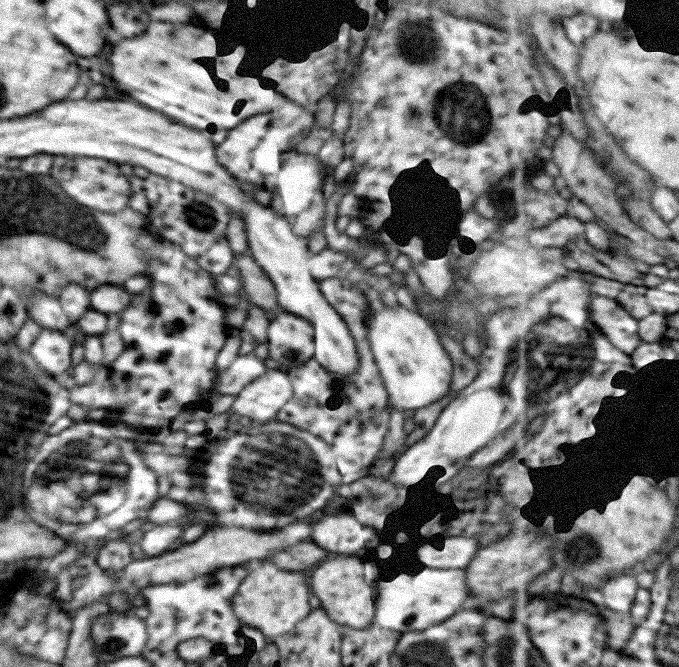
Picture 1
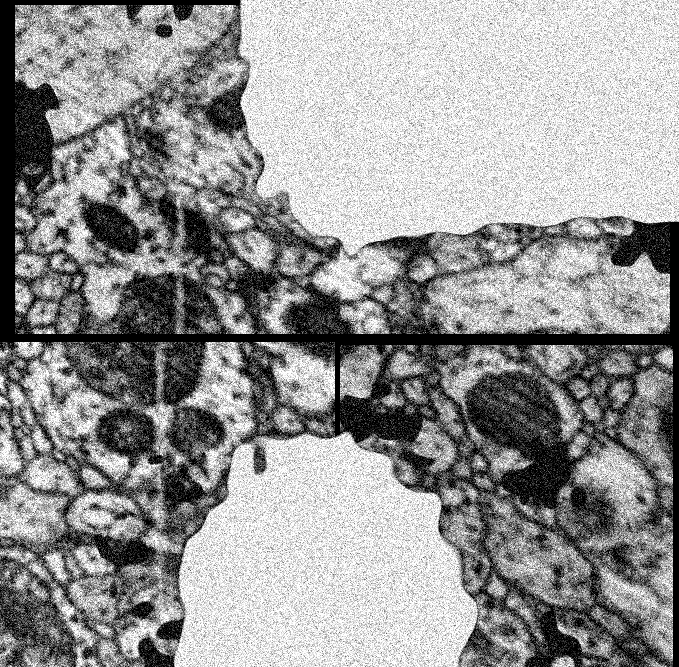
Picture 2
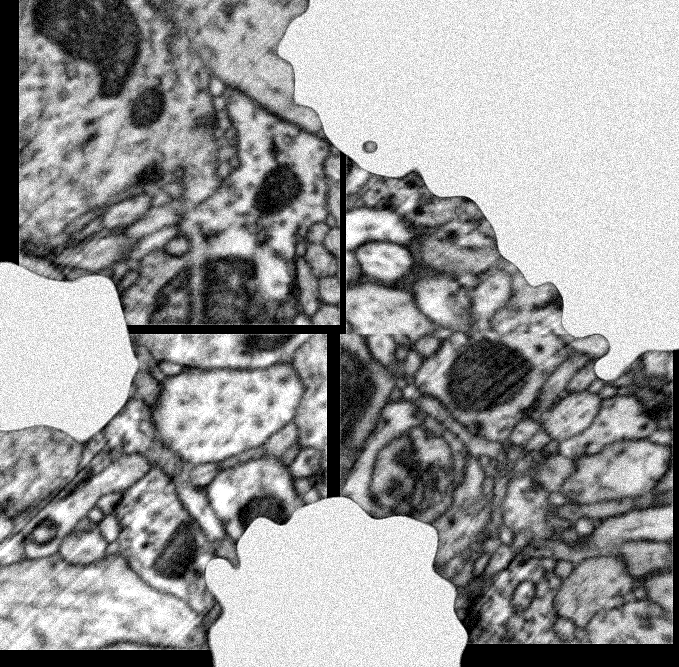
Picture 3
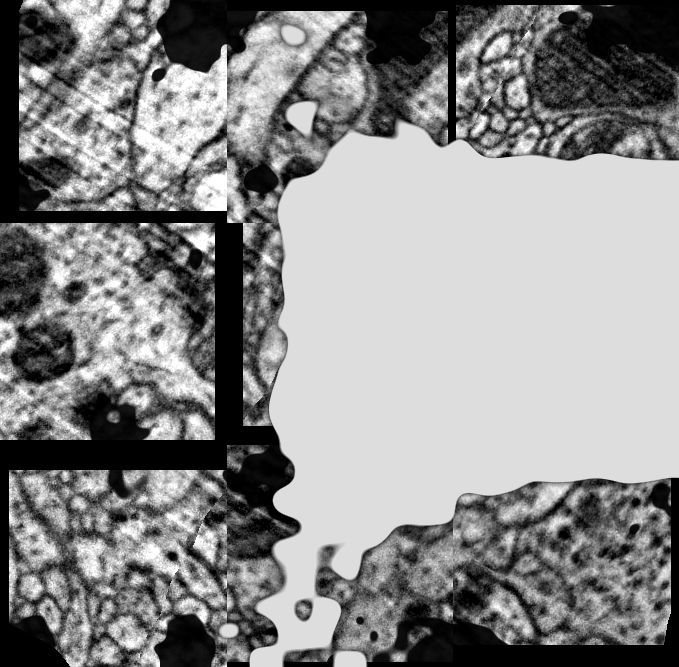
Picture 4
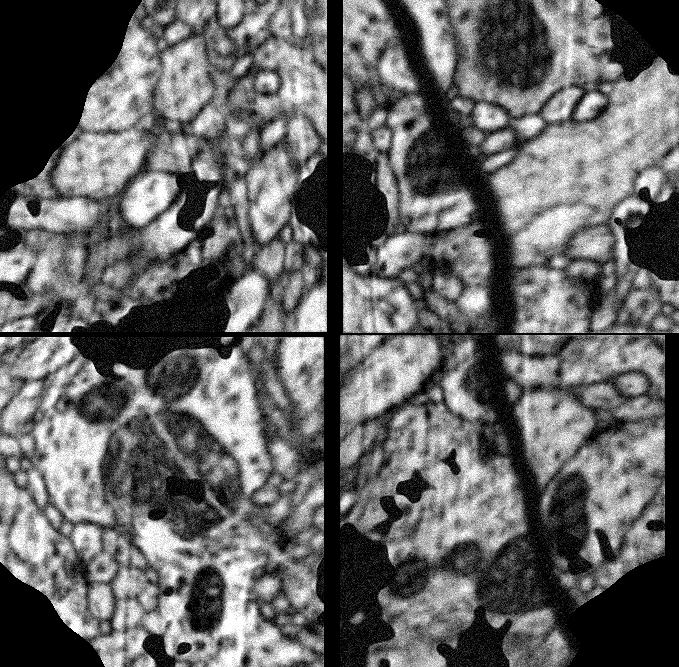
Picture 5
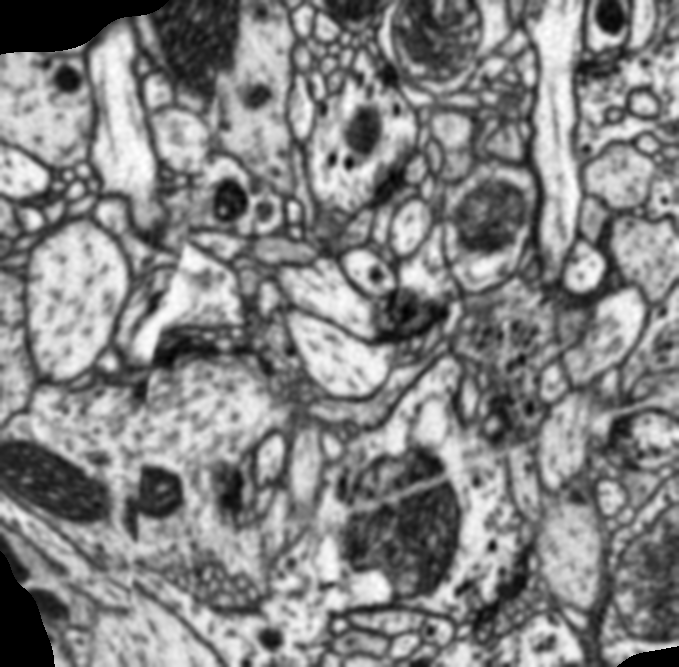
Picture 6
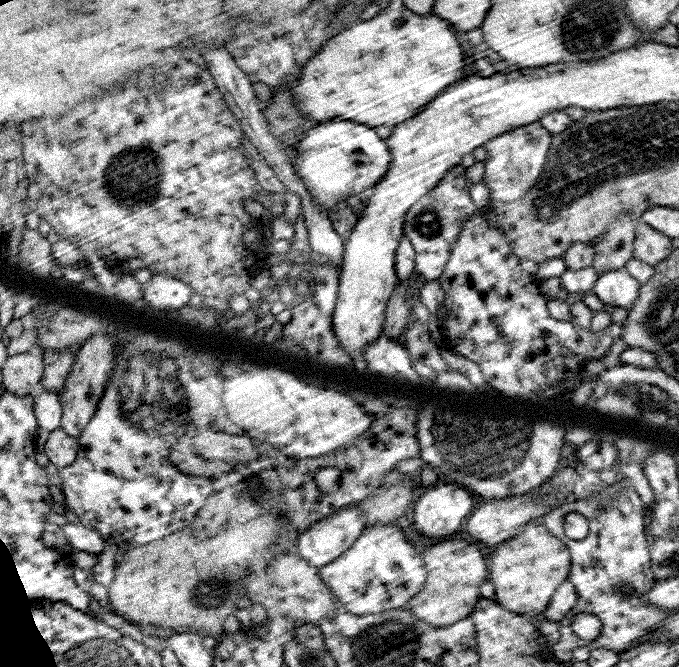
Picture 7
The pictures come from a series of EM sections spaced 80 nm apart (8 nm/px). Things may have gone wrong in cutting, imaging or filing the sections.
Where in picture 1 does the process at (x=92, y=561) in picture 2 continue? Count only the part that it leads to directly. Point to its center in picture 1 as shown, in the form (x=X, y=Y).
(x=619, y=592)

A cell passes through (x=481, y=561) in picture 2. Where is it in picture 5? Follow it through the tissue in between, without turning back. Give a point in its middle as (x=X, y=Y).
(x=311, y=89)

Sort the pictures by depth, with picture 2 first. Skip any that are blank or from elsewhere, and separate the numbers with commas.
2, 5, 3, 6, 4, 1, 7

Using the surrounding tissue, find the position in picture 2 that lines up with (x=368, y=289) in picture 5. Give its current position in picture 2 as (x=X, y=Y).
(x=370, y=363)

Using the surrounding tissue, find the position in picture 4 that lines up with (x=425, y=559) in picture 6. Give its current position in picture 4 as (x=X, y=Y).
(x=248, y=536)

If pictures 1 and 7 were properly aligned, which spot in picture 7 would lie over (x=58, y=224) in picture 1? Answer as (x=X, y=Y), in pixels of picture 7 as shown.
(x=566, y=191)

